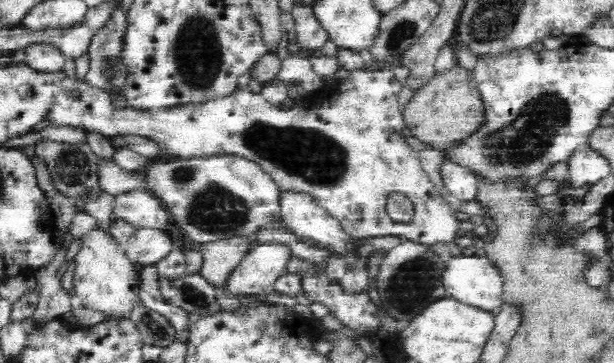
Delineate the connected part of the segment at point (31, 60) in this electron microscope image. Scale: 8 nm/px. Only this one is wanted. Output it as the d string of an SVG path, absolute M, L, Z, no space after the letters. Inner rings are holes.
M52 42L31 43L24 47L25 62L31 68L40 70L41 72L54 72L62 70L66 59L66 54L62 52L60 46Z

